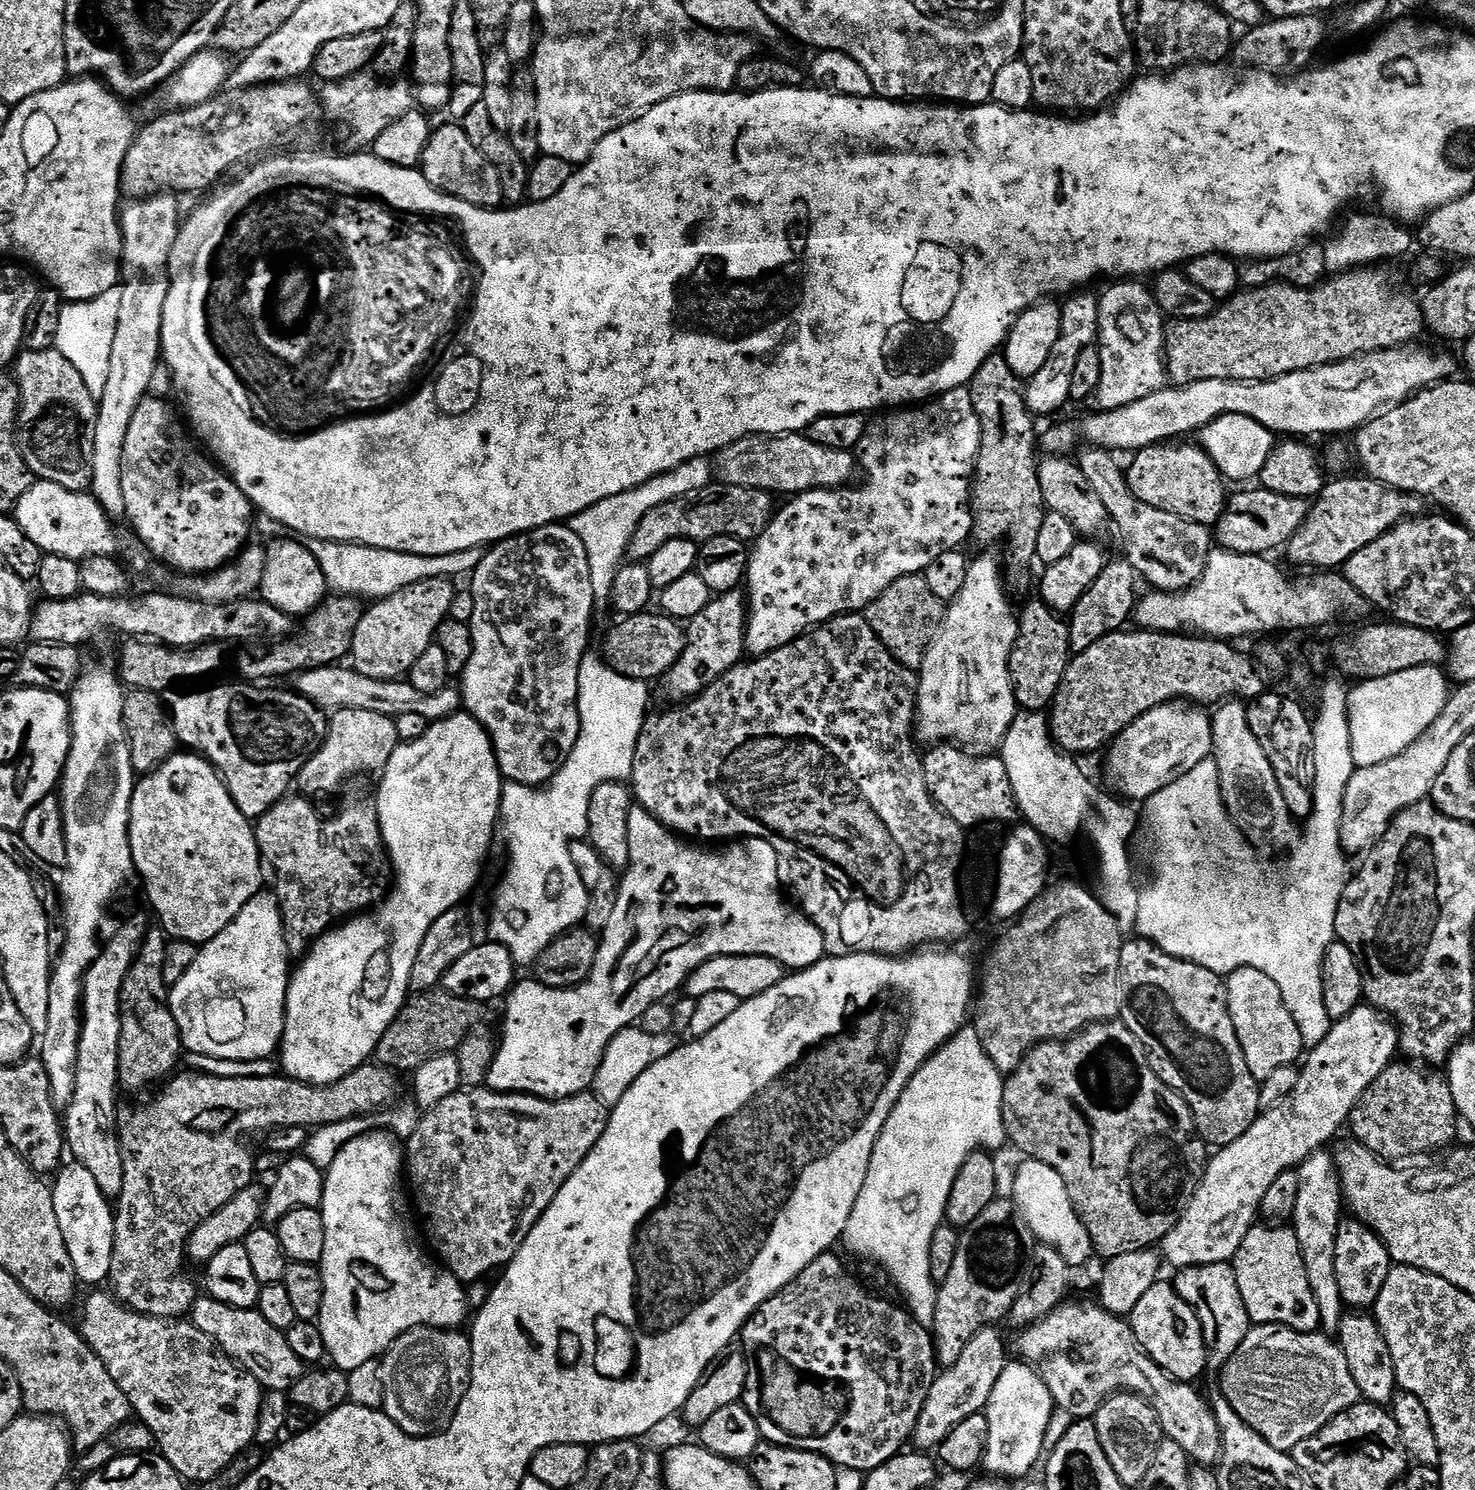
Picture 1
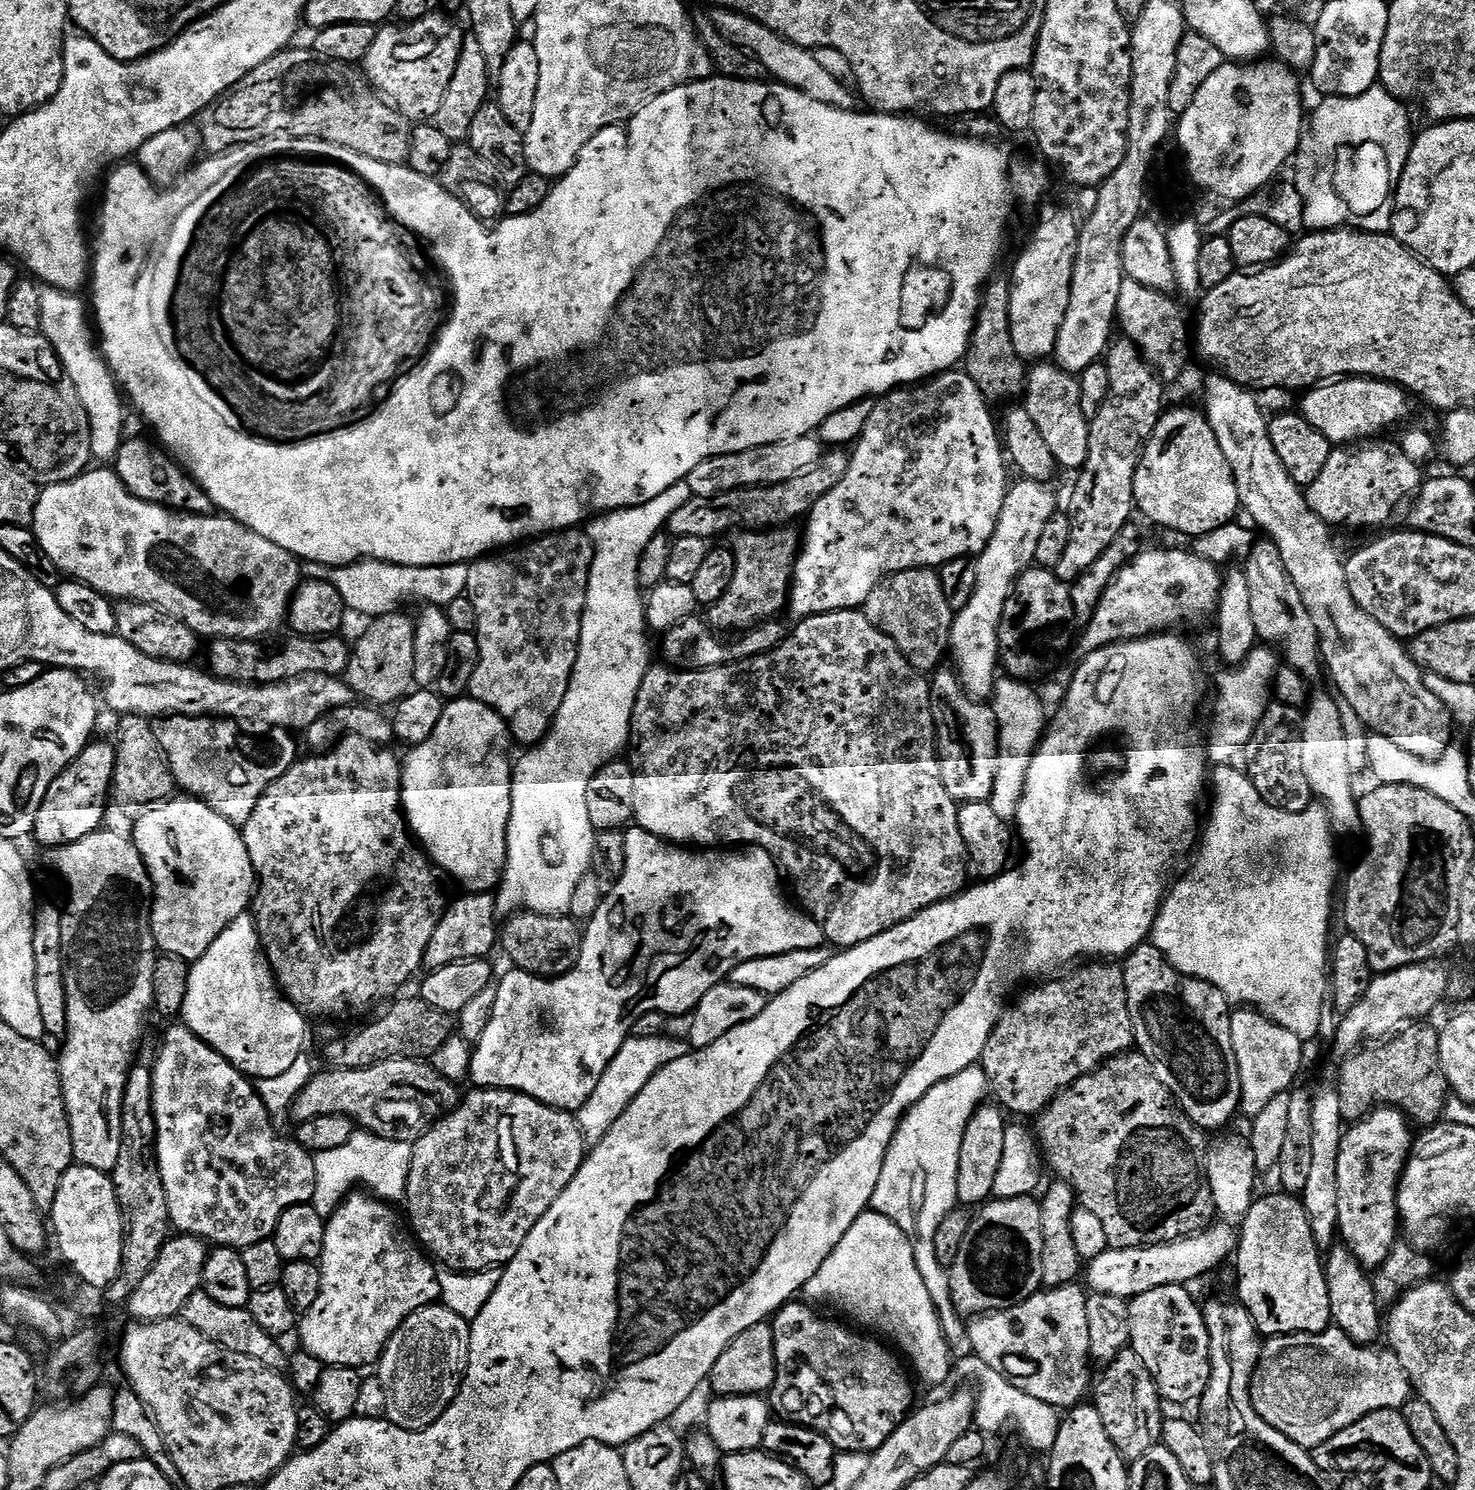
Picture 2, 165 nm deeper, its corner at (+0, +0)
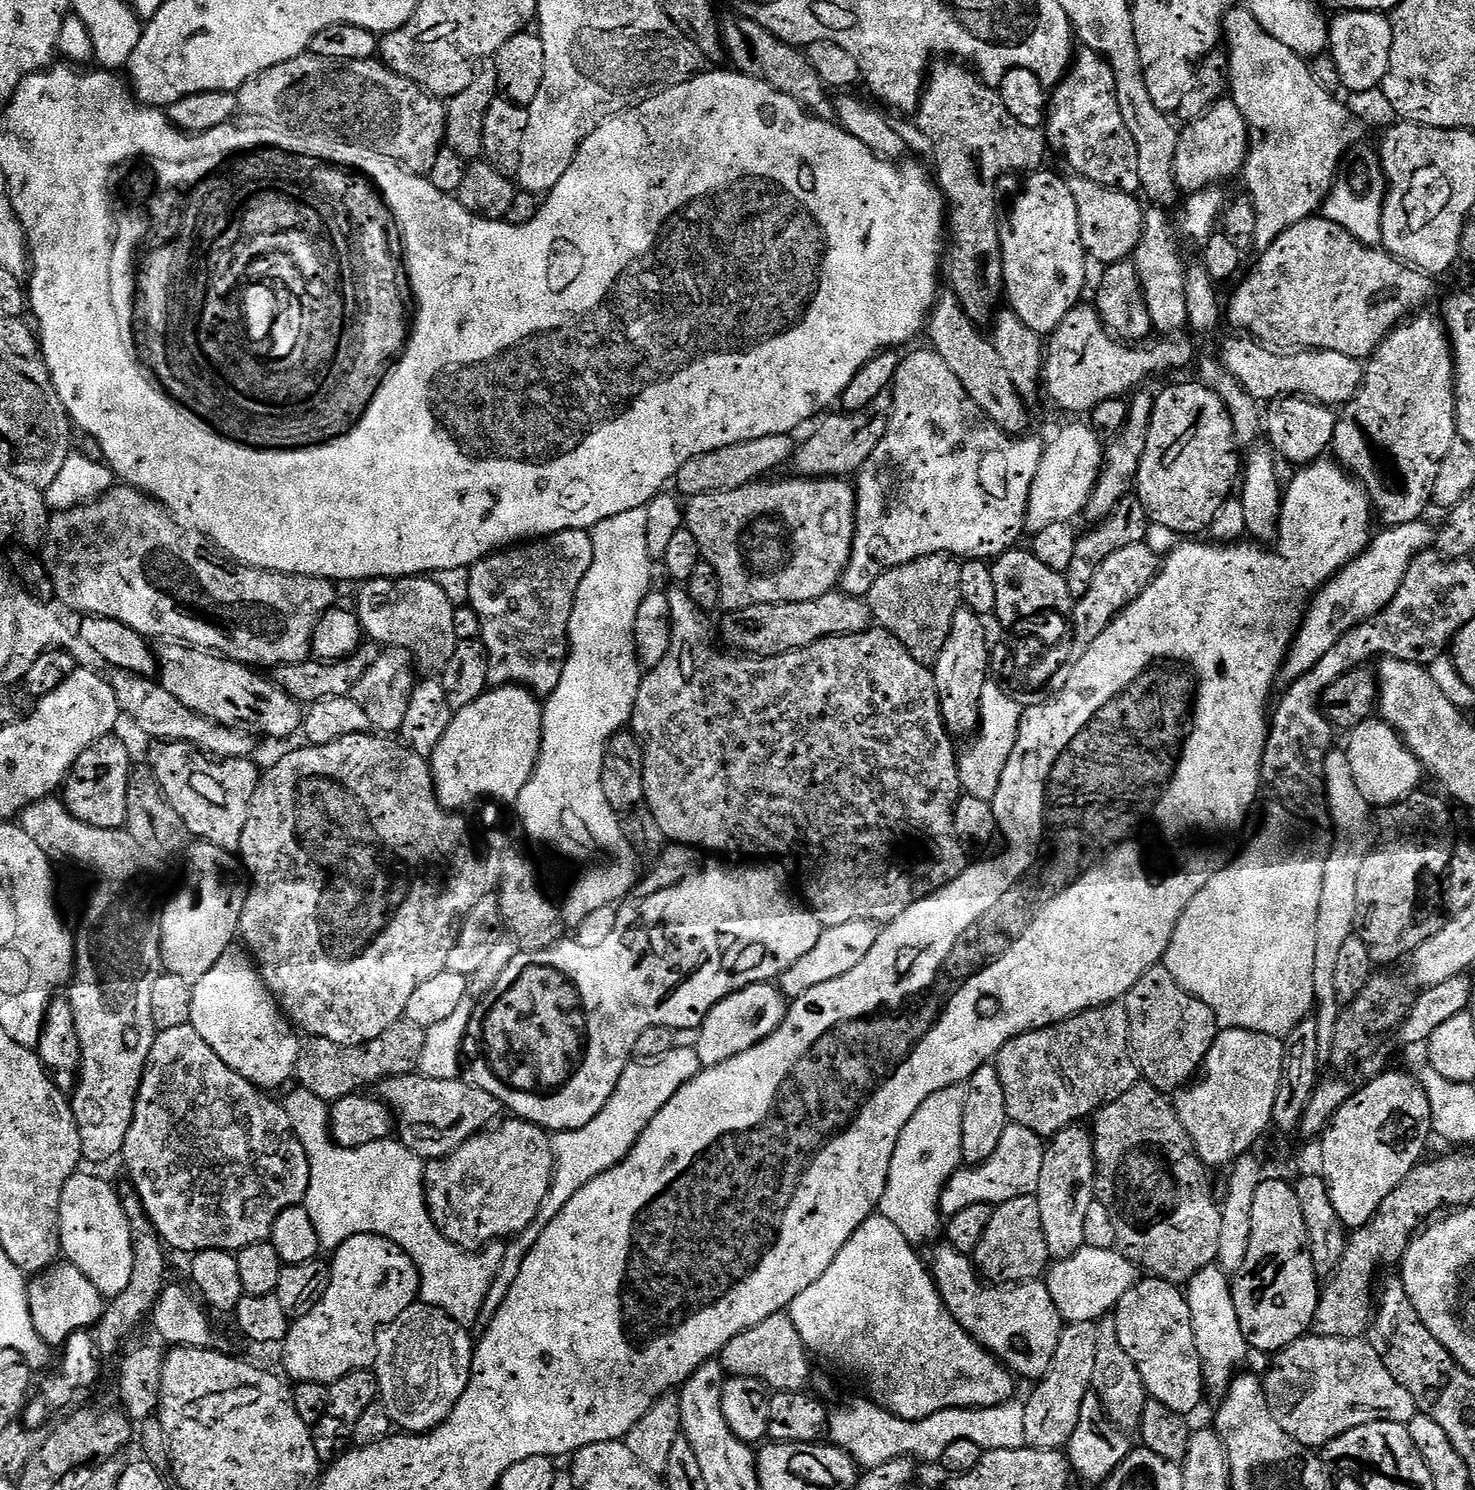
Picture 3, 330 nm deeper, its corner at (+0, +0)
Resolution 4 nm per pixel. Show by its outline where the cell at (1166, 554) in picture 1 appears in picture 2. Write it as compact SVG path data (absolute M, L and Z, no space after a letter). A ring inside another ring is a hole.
M1055 362L1033 363L1026 372L1022 407L1030 410L1030 419L1038 426L1057 465L1061 469L1083 468L1090 450L1090 422L1082 414L1079 379L1073 373L1062 370Z

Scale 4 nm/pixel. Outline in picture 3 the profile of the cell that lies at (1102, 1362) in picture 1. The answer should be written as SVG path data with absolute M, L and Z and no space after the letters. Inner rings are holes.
M940 1242L940 1245L933 1250L930 1271L933 1280L936 1281L936 1288L948 1307L948 1313L971 1336L975 1336L1001 1364L1005 1365L1009 1372L1020 1378L1025 1376L1026 1379L1032 1380L1031 1382L1039 1381L1041 1376L1045 1376L1054 1358L1054 1350L1058 1350L1058 1338L1062 1331L1062 1321L1048 1293L1047 1283L1029 1282L1011 1286L989 1286L982 1282L973 1257L959 1252L946 1242Z

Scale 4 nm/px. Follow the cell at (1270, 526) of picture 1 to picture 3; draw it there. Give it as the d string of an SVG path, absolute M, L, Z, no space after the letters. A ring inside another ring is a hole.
M1424 310L1397 324L1368 357L1364 383L1339 413L1331 451L1341 456L1339 459L1364 485L1378 513L1379 523L1381 520L1381 525L1396 528L1421 519L1425 515L1423 512L1430 508L1438 466L1442 466L1442 458L1446 458L1457 438L1456 359L1452 357L1452 342L1443 319Z

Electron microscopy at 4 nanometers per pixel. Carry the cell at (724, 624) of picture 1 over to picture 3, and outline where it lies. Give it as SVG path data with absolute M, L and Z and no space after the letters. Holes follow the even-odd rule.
M839 476L793 477L793 480L761 478L734 490L703 492L687 501L684 523L690 534L698 538L703 563L718 570L722 582L720 608L725 613L759 604L810 602L810 598L822 598L822 594L839 585L855 535L855 487Z

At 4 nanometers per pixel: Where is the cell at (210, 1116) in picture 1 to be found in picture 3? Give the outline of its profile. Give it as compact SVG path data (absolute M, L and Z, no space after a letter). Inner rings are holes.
M419 1074L389 1076L380 1081L378 1092L394 1113L399 1143L405 1144L425 1161L438 1160L458 1150L458 1146L472 1136L485 1131L502 1112L500 1101L464 1078L443 1080Z

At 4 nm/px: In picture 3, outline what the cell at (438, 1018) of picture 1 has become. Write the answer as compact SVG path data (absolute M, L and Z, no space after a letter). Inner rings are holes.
M408 1019L398 1021L386 1034L368 1044L346 1046L330 1042L330 1038L308 1036L303 1041L300 1057L296 1063L295 1075L306 1090L318 1094L326 1102L363 1093L371 1086L379 1085L389 1076L406 1076L417 1071L422 1048L426 1046L426 1031Z

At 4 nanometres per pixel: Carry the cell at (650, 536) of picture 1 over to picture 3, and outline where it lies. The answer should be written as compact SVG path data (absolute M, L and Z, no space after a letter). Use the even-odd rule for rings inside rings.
M891 391L879 392L875 398L866 406L862 406L857 412L846 412L836 410L833 416L825 415L820 425L809 434L803 441L799 441L798 447L792 453L790 461L791 467L796 467L795 471L802 476L839 476L841 478L851 477L859 472L860 467L866 462L866 458L870 458L870 454L874 454L874 450L878 446L878 442L882 442L882 438L888 429L888 423L892 417L892 394Z

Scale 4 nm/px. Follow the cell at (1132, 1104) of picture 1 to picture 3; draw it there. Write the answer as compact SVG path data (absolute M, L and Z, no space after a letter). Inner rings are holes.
M1141 1082L1095 1113L1098 1196L1101 1201L1110 1202L1117 1245L1130 1253L1132 1263L1143 1271L1145 1268L1148 1271L1145 1273L1153 1277L1180 1286L1204 1267L1217 1263L1222 1214L1218 1196L1216 1200L1208 1181L1209 1169L1201 1162L1192 1139L1186 1134L1173 1101L1164 1096L1167 1095L1153 1084Z

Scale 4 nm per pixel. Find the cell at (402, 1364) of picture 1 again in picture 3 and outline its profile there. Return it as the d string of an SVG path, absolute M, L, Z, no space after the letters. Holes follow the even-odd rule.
M423 1302L411 1304L406 1310L402 1310L402 1314L398 1314L398 1318L393 1324L387 1325L376 1337L376 1363L374 1371L376 1381L380 1387L380 1400L388 1407L388 1412L392 1416L393 1425L397 1429L403 1430L408 1434L427 1434L432 1429L437 1428L440 1424L448 1419L448 1416L454 1410L454 1406L458 1402L458 1398L462 1398L462 1394L468 1385L468 1379L472 1373L472 1354L474 1351L473 1337L468 1337L469 1329L463 1324L459 1324L454 1318L450 1318L446 1312L440 1308L435 1308Z

